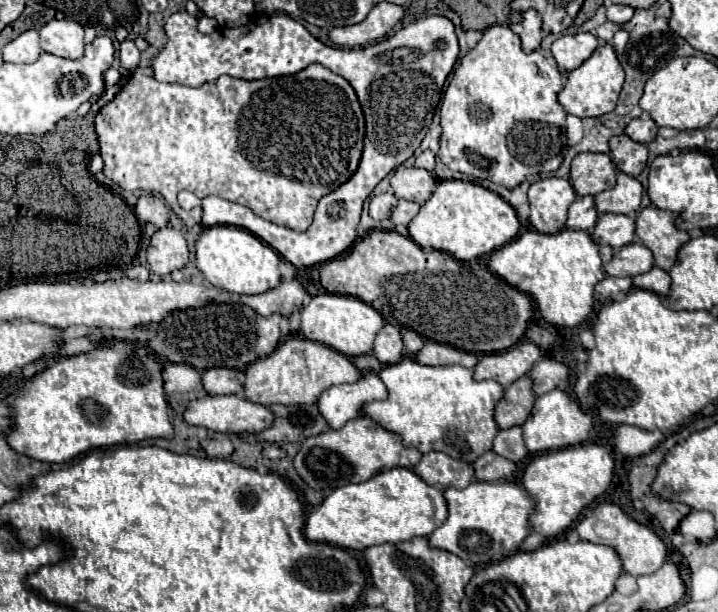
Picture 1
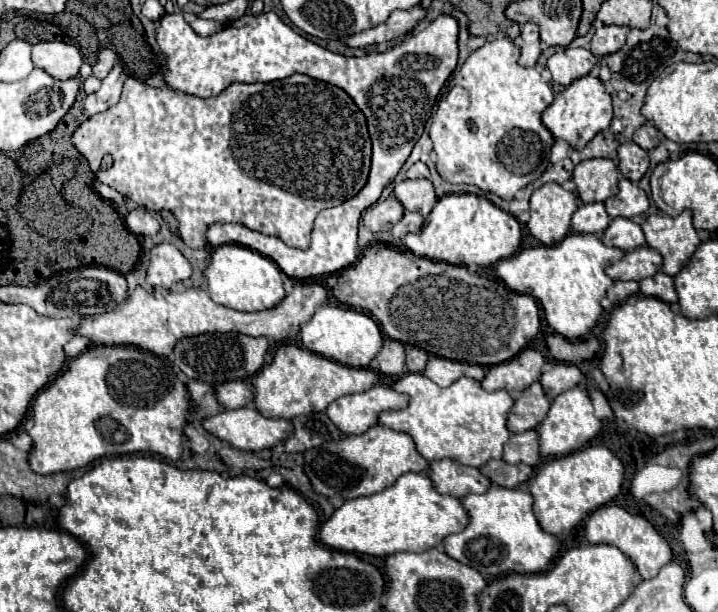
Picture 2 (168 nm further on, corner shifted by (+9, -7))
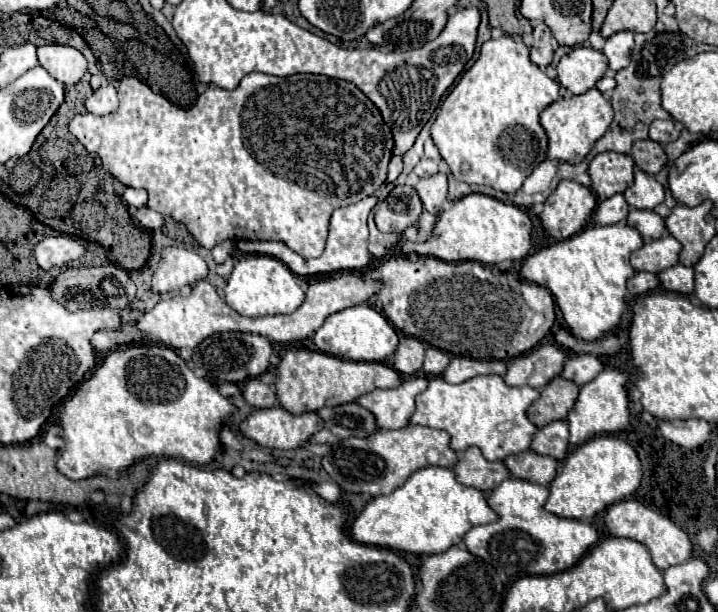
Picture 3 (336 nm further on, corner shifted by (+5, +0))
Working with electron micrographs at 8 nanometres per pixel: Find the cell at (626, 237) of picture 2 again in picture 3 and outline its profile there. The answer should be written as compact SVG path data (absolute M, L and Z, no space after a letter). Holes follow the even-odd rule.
M631 209L627 217L627 225L635 227L645 241L659 239L667 229L665 229L665 219L657 215L655 211L643 211L643 209Z

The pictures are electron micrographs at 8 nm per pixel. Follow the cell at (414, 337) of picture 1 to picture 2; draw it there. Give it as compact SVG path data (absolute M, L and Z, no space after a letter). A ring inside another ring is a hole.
M407 346L405 348L405 364L409 368L409 372L421 372L425 368L425 362L427 362L427 352L421 350L421 348L415 348L415 346Z

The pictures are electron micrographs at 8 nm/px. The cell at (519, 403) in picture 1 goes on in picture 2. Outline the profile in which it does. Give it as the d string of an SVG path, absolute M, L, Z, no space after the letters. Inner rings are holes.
M533 382L529 386L529 390L521 392L521 396L515 400L513 408L509 410L509 420L507 420L509 432L517 434L517 432L533 430L545 418L547 410L549 410L549 400L543 394L541 384Z

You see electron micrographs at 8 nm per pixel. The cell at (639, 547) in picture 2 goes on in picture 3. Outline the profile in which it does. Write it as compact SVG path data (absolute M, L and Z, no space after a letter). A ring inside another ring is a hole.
M621 501L621 503L611 505L605 511L605 525L607 525L609 533L615 537L629 537L629 539L635 539L635 541L647 545L653 555L653 563L659 569L667 569L667 567L673 567L673 565L679 565L687 559L691 559L693 545L691 545L689 535L681 527L677 527L669 517L655 513L653 509L645 507L639 501Z

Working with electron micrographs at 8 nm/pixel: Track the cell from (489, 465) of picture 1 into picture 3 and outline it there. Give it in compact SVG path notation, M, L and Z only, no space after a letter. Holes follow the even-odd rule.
M523 451L515 455L509 455L505 461L507 469L511 471L513 477L517 479L525 479L531 483L539 483L539 485L549 485L549 481L553 481L553 477L557 475L559 469L559 461L549 457L549 455L539 455L533 451Z

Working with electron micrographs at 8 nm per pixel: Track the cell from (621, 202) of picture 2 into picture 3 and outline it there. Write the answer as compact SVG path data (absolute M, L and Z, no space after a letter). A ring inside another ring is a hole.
M635 171L635 183L625 191L625 199L635 209L655 209L665 199L663 185L645 171Z

